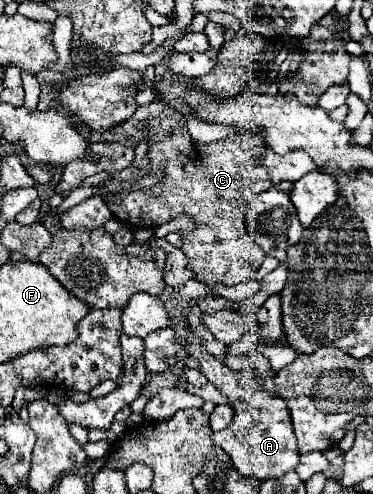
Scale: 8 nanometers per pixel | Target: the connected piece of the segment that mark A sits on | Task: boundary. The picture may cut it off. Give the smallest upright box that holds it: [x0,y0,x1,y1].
[186,332,298,478]

